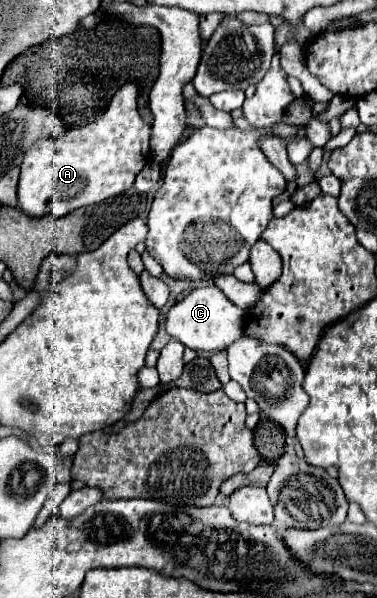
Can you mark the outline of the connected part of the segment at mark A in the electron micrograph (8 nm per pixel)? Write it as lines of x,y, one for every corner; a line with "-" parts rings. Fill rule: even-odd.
124,84
112,96
108,108
90,122
68,128
62,134
52,134
44,140
38,140
26,154
20,165
20,182
18,182
18,206
28,216
48,214
48,204
52,200
76,200
76,206
88,206
102,202
106,198
118,196
124,190
132,188
136,174
148,164
150,156
150,124
144,124
136,108
136,84

